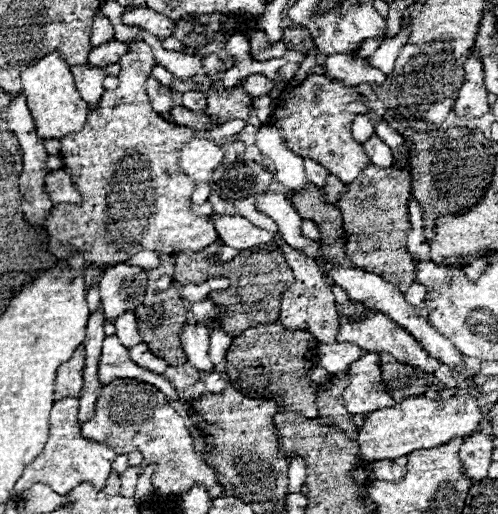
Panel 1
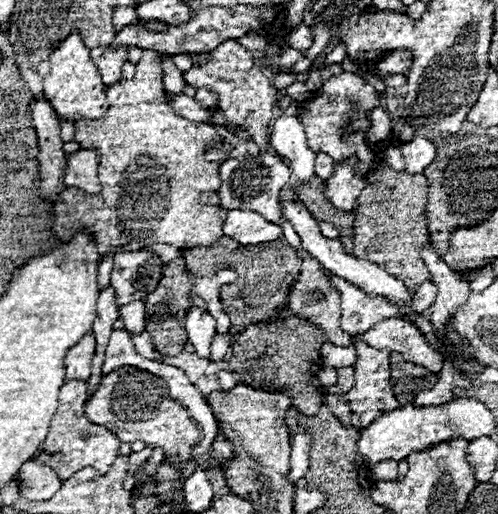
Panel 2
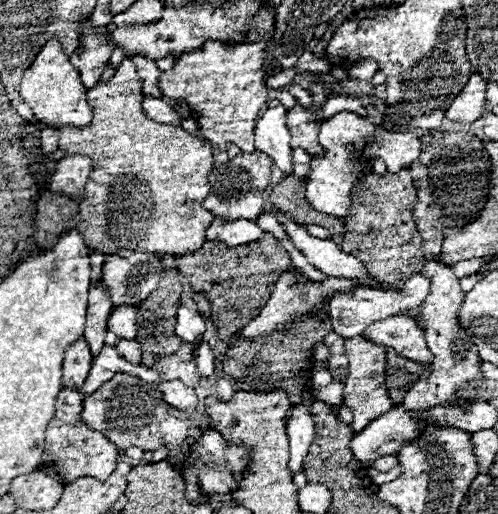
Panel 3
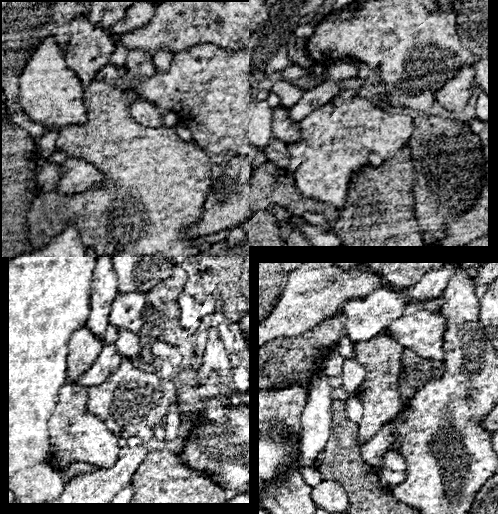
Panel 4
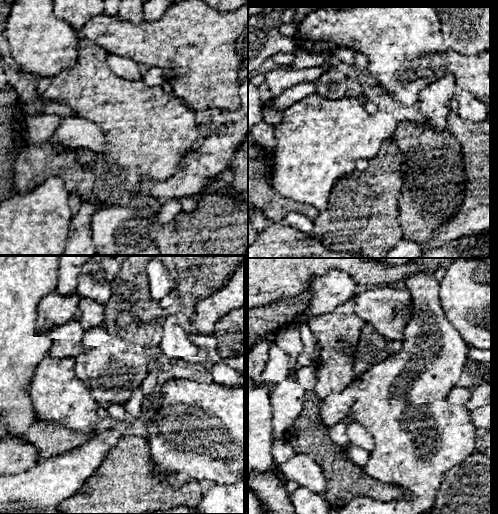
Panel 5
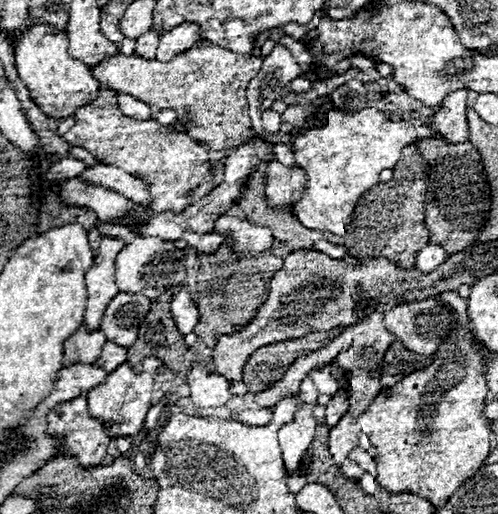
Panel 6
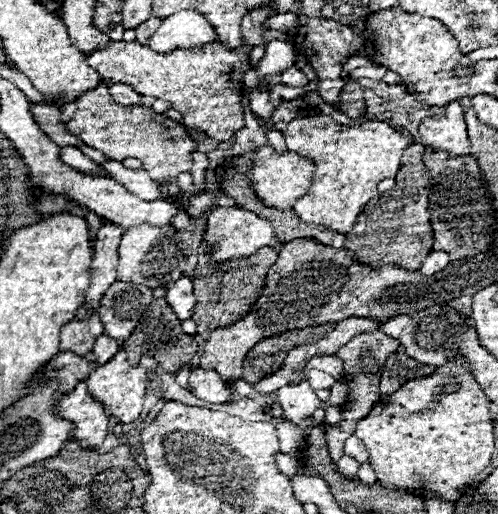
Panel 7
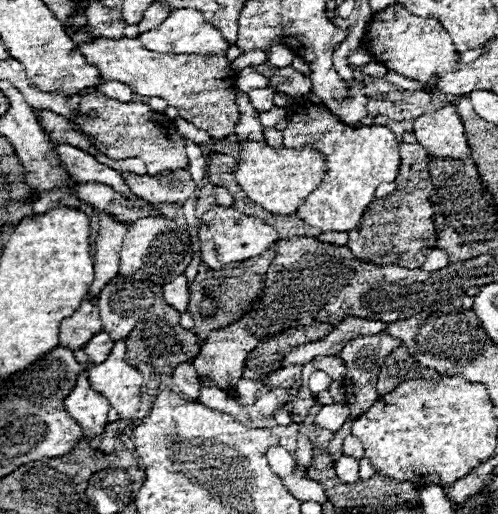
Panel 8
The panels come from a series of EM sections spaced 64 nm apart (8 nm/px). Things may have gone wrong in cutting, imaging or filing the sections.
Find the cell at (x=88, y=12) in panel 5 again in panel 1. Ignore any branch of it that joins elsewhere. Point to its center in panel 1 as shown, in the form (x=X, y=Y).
(x=90, y=82)

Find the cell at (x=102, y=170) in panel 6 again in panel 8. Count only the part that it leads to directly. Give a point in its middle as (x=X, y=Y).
(x=173, y=187)

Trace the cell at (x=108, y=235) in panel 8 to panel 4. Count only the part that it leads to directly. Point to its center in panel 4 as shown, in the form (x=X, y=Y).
(x=104, y=288)

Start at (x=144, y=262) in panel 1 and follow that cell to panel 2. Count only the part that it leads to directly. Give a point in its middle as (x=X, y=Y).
(x=168, y=253)

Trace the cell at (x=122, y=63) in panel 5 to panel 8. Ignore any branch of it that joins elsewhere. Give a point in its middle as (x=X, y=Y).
(x=115, y=90)

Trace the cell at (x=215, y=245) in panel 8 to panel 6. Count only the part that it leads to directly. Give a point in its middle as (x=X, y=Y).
(x=248, y=239)

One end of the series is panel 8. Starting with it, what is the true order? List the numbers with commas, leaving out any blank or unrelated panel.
8, 7, 6, 5, 4, 3, 2, 1

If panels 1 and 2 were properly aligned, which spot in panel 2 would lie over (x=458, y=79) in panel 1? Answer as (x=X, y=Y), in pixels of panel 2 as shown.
(x=477, y=84)

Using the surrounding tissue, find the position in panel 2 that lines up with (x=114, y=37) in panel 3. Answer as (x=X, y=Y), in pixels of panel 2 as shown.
(x=135, y=28)

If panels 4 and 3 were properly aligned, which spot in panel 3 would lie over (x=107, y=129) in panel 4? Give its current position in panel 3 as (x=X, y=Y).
(x=110, y=122)

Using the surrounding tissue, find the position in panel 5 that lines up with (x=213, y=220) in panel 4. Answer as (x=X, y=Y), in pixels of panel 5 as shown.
(x=198, y=180)

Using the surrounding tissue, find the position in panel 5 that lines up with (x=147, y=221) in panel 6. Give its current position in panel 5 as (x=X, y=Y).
(x=127, y=177)

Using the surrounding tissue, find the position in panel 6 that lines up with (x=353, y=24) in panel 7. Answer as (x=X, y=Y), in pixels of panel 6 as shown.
(x=351, y=16)

